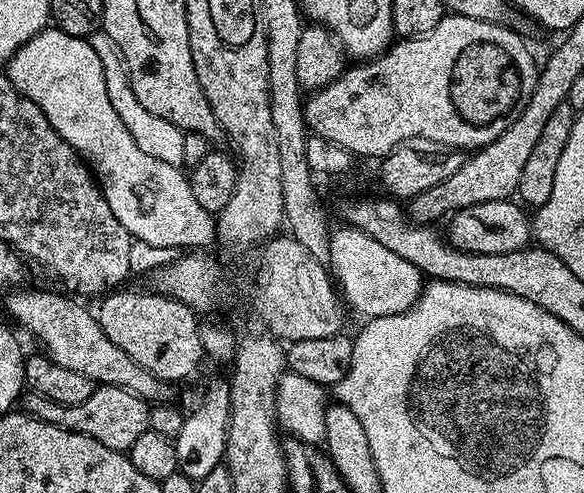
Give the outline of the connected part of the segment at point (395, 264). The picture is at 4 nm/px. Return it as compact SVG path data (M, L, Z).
M349 225L342 227L338 231L333 230L329 236L328 265L343 300L368 319L409 310L420 297L424 286L423 274L361 229Z

